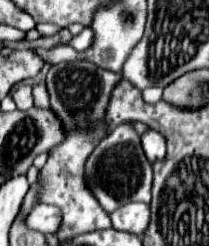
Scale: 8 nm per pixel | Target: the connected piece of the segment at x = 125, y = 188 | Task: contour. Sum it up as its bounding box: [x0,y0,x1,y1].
[84,132,152,214]

